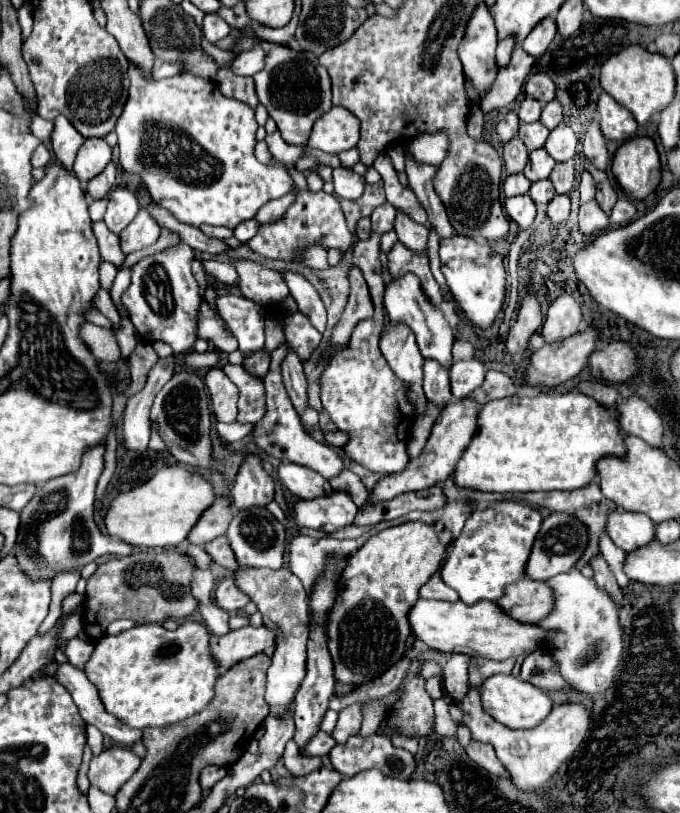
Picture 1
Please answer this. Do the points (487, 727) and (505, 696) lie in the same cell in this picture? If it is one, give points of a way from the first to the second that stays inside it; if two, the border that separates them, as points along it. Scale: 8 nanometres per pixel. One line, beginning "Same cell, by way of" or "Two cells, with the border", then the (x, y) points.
Two cells, with the border (481, 687), (482, 707), (497, 722), (513, 730), (532, 729)

